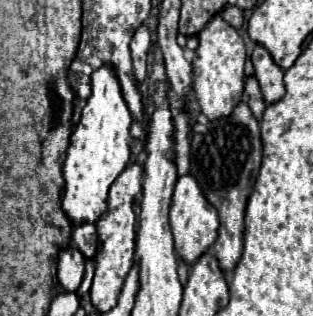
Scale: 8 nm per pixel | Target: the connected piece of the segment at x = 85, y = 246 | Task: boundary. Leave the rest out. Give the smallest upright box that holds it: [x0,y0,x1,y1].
[72,223,98,259]

